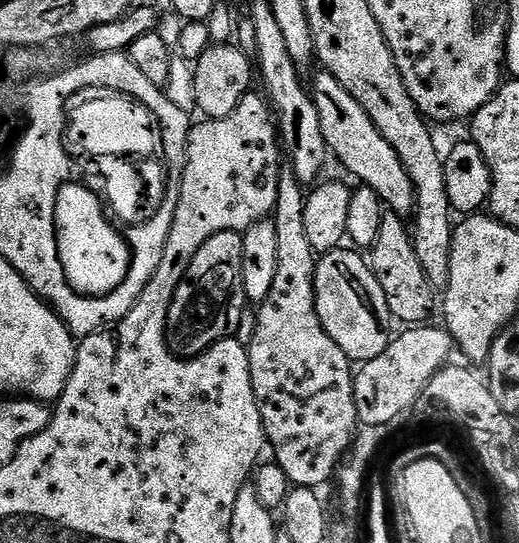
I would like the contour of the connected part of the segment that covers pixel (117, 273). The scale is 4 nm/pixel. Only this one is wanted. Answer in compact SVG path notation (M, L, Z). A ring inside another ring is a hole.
M71 187L64 192L64 196L61 196L56 206L56 236L58 247L63 251L64 265L68 270L68 275L71 275L72 283L80 288L80 291L108 291L108 288L114 287L120 279L123 279L124 270L127 267L127 251L124 251L120 239L112 235L108 224L104 223L100 210L96 207L96 200L92 199L92 195L88 195L88 192Z

